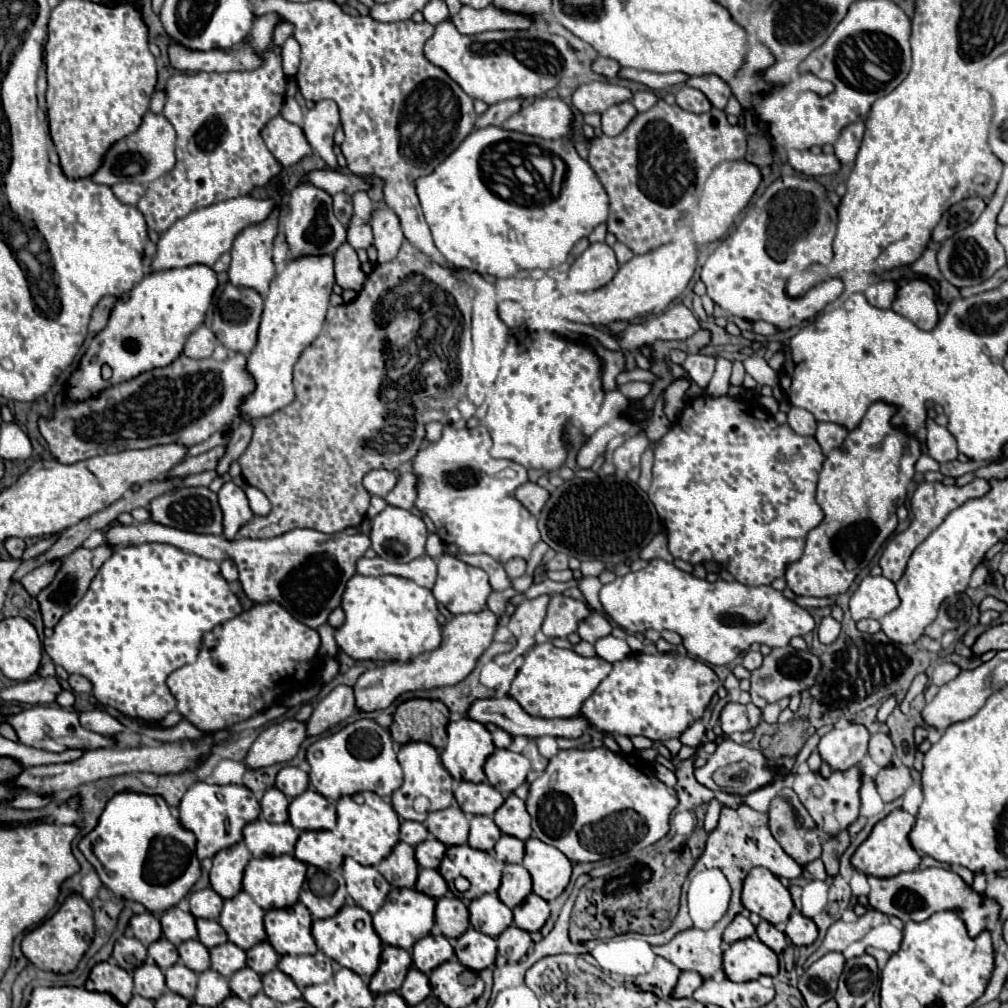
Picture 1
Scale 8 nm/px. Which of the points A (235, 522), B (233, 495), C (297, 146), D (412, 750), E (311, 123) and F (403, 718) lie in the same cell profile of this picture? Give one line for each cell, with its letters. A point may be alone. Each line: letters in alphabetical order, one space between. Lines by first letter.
A B
C
D
E
F

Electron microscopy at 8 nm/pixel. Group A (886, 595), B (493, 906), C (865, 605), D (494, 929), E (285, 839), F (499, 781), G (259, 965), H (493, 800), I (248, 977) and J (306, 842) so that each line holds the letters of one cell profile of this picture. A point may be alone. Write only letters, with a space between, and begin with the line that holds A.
A C
B D
E
F
G
H
I
J

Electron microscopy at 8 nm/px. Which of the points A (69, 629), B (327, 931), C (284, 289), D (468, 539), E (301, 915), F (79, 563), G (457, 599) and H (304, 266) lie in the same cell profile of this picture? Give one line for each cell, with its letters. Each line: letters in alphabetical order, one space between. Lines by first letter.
A
B
C H
D
E
F
G

